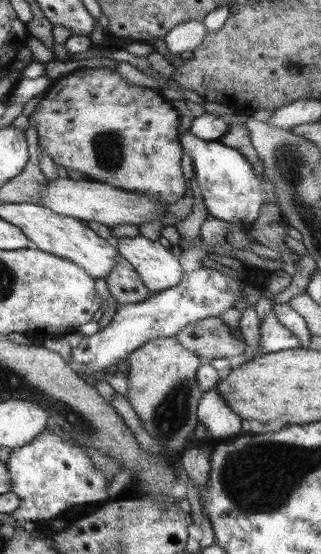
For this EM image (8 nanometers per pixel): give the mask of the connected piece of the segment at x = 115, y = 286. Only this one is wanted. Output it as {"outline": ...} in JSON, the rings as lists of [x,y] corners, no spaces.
{"outline":[[[119,253],[117,265],[113,265],[111,273],[106,277],[110,294],[118,301],[120,306],[127,303],[141,303],[154,294],[143,283],[135,268]]]}

